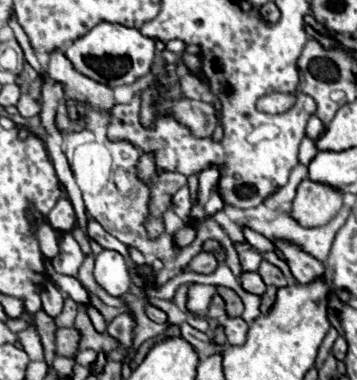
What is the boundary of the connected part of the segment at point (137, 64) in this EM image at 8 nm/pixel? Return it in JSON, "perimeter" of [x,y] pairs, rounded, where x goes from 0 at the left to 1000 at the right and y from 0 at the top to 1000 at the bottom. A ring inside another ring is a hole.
{"perimeter":[[[280,58],[263,68],[246,89],[218,100],[190,132],[185,147],[213,168],[213,184],[252,200],[258,211],[275,211],[308,232],[342,226],[342,221],[375,221],[387,205],[420,195],[420,174],[431,163],[431,105],[392,89],[381,74],[359,74],[342,63],[308,63]]]}

